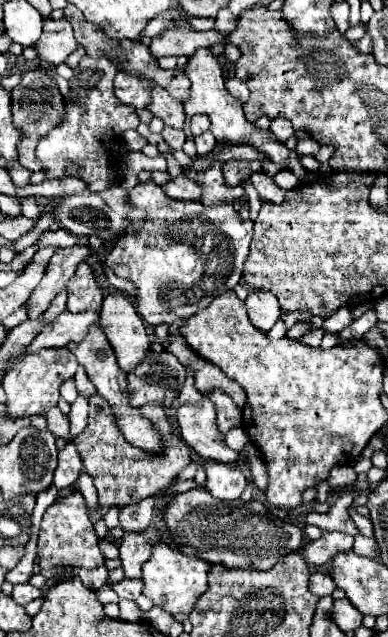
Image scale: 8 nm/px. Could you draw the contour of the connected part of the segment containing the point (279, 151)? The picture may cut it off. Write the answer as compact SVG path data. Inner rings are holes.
M209 48L197 50L189 58L189 66L185 68L185 76L191 80L191 92L189 98L183 102L187 116L193 114L207 114L211 118L211 132L219 142L233 142L233 144L245 144L251 146L267 156L267 160L281 164L285 170L293 172L297 178L305 174L305 168L301 164L301 154L297 150L289 150L285 142L277 142L273 134L269 134L269 128L259 128L255 122L249 122L243 112L243 104L233 98L225 86L223 86L223 74L221 66L217 64L217 58L209 52Z

